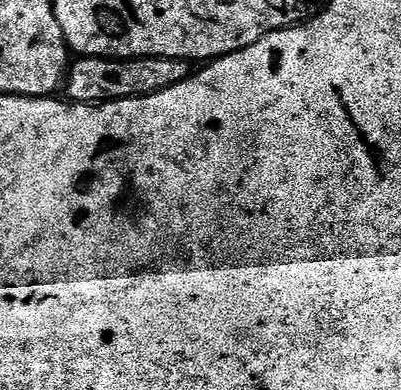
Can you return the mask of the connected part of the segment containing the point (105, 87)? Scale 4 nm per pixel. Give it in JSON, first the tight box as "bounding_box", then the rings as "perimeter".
{"bounding_box":[65,55,192,103],"perimeter":[[[79,55],[70,62],[65,90],[67,89],[66,96],[76,103],[102,103],[122,97],[141,97],[146,93],[156,93],[177,81],[185,80],[192,72],[192,62],[184,61],[181,57],[124,59],[114,55]]]}

